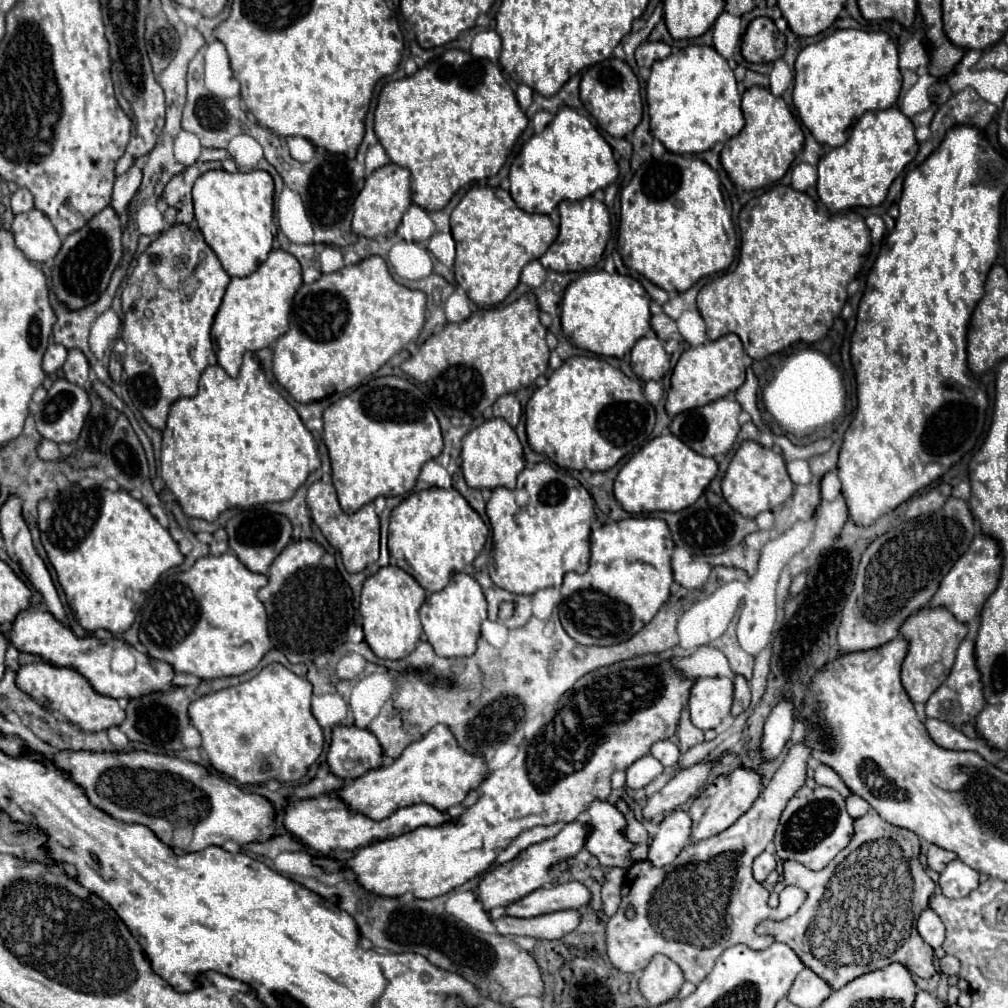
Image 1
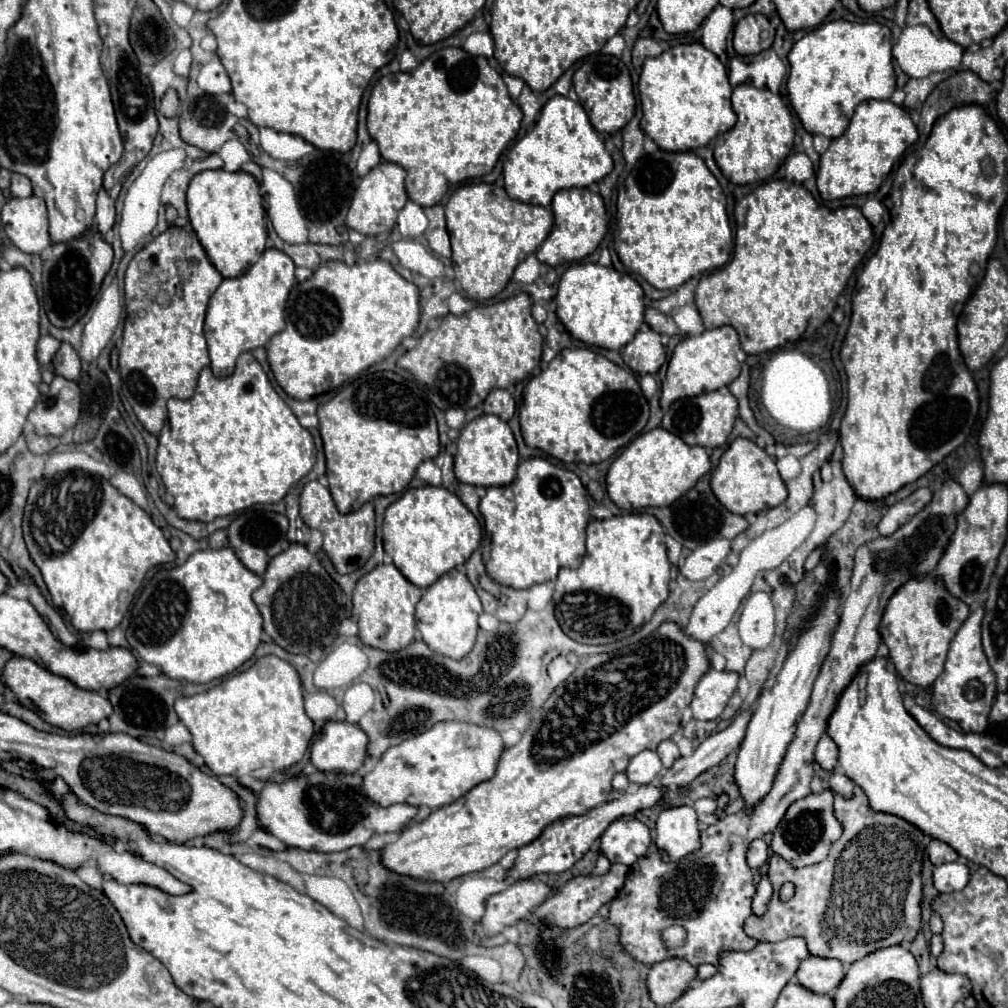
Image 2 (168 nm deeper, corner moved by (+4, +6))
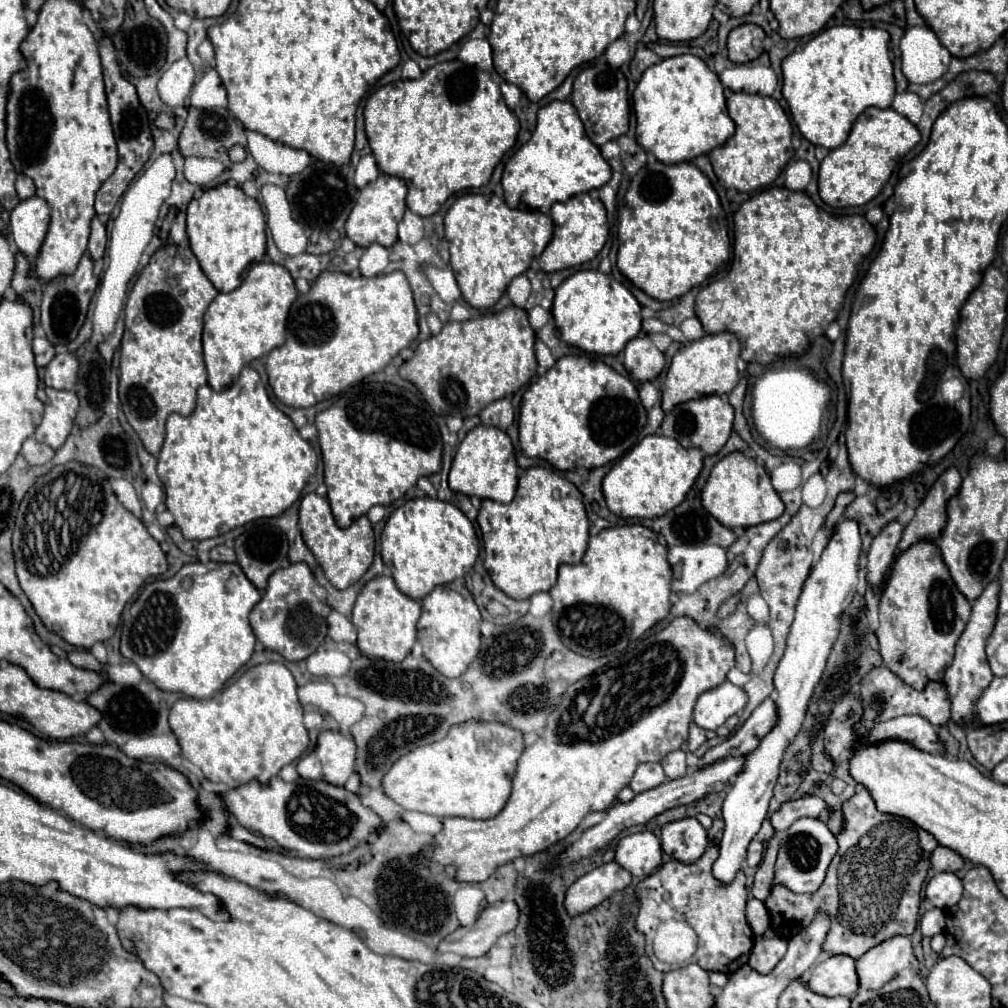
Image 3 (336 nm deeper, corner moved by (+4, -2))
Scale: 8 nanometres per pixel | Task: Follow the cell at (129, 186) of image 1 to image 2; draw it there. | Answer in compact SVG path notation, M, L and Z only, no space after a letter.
M101 188L97 196L97 214L95 214L95 224L101 234L107 234L109 228L115 224L115 200L109 196L105 188Z

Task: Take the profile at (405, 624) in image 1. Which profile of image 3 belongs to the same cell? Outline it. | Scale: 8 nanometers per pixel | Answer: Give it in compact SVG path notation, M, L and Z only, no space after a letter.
M377 576L363 586L352 611L352 622L357 628L357 648L367 658L381 658L389 662L401 662L417 640L417 620L421 616L421 604L397 590L395 580L389 576Z

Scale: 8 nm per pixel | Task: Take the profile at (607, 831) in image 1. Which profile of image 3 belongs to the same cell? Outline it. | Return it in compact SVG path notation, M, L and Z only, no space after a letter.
M637 832L625 836L617 844L615 862L629 870L633 876L647 878L663 864L663 850L661 842L653 832Z

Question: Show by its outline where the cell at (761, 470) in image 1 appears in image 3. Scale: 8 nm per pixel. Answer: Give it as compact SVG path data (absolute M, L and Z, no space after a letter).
M731 452L715 464L701 492L701 504L705 506L705 510L709 510L709 514L713 514L713 518L729 528L749 528L771 522L779 518L785 510L779 494L771 486L767 470L741 452Z

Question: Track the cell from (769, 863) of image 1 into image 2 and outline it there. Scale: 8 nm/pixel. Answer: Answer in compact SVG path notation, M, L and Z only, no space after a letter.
M755 840L747 852L747 864L751 870L759 870L769 860L769 846L765 840Z

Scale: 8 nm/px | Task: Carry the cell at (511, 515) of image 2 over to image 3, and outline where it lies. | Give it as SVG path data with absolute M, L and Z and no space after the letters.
M529 468L519 478L519 488L509 504L495 500L483 500L477 516L477 523L483 534L485 570L493 584L509 598L525 600L537 592L547 592L557 580L559 564L579 564L589 540L589 518L583 506L583 496L575 484L563 476L553 474L549 468Z

